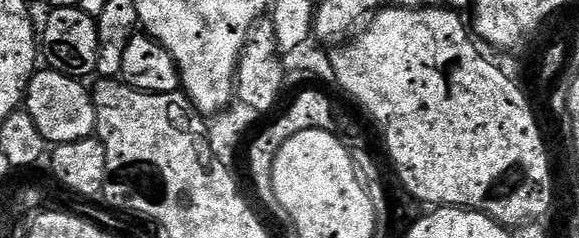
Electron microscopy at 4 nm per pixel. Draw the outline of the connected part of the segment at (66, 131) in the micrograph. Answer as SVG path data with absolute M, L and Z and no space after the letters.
M48 67L34 72L30 79L25 89L23 108L31 115L31 119L35 119L39 135L43 135L43 139L50 146L75 143L96 134L97 108L93 102L93 94L81 85L84 84L78 78L56 73Z

